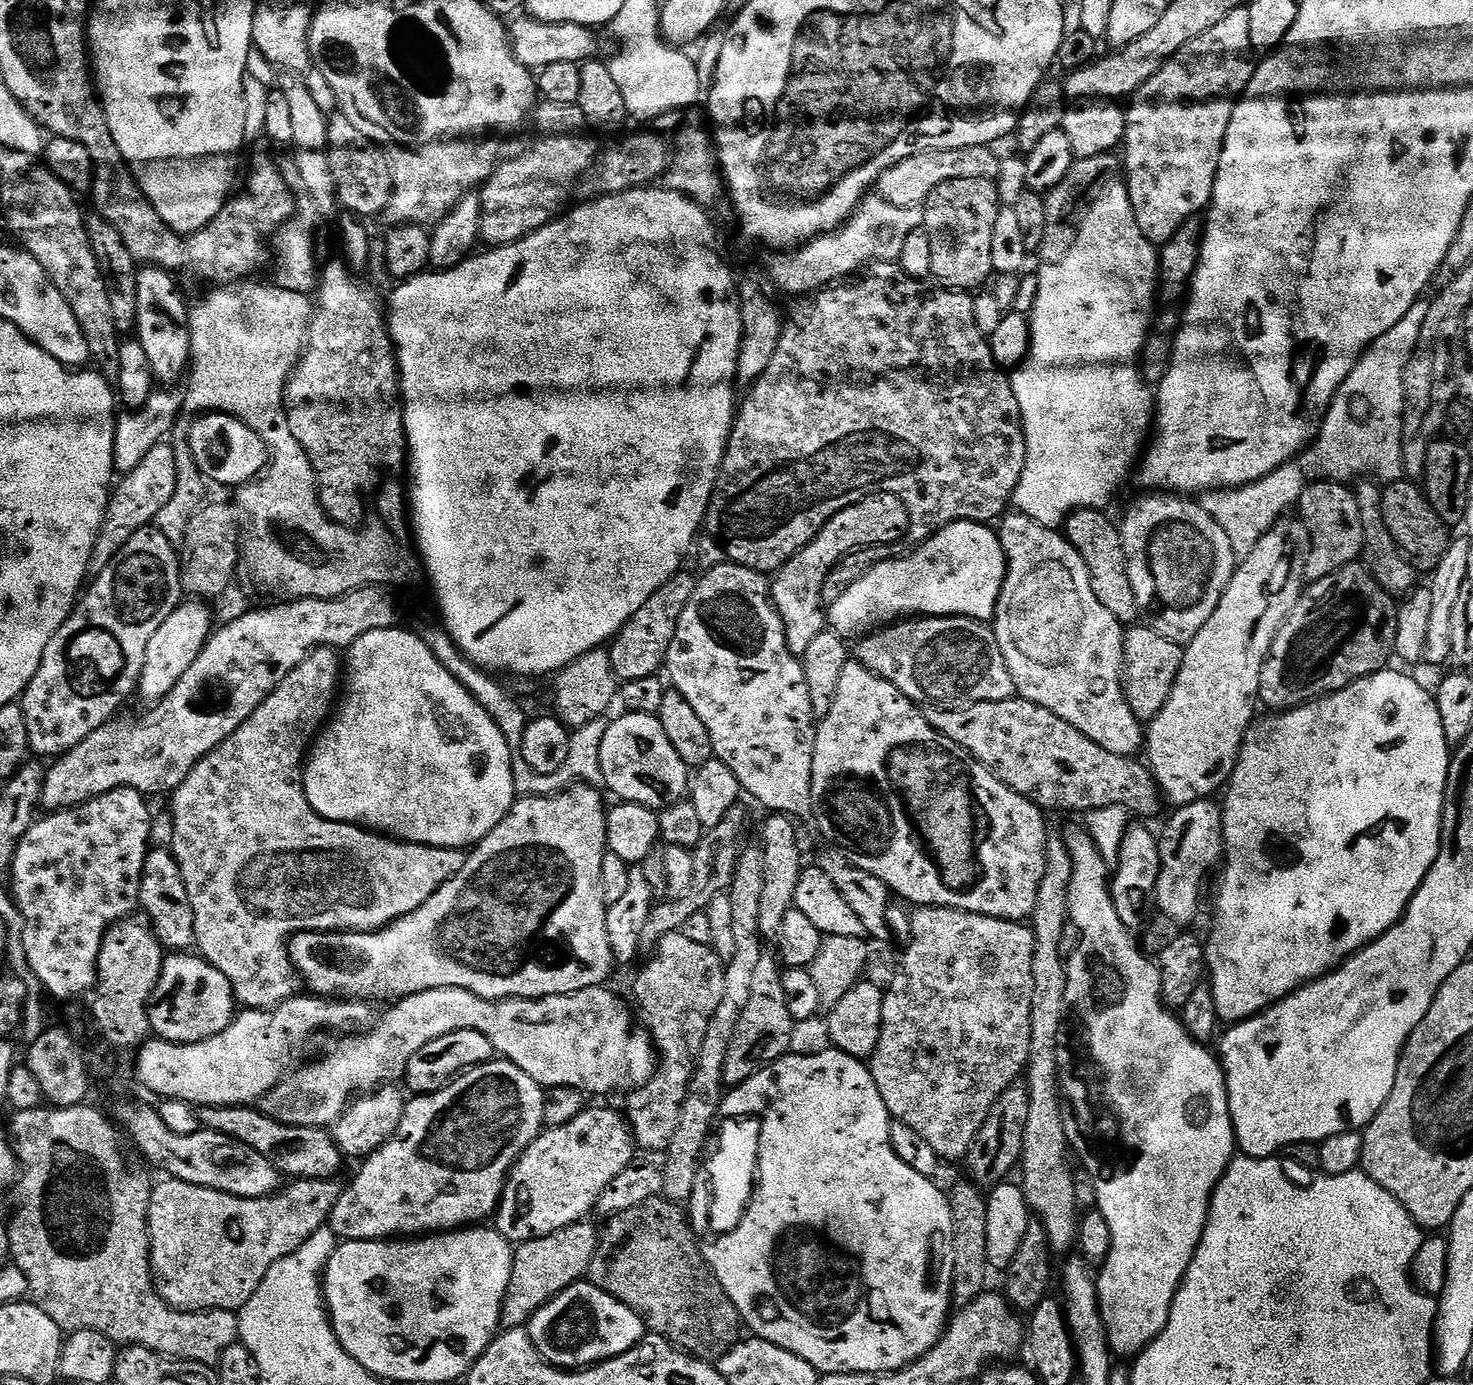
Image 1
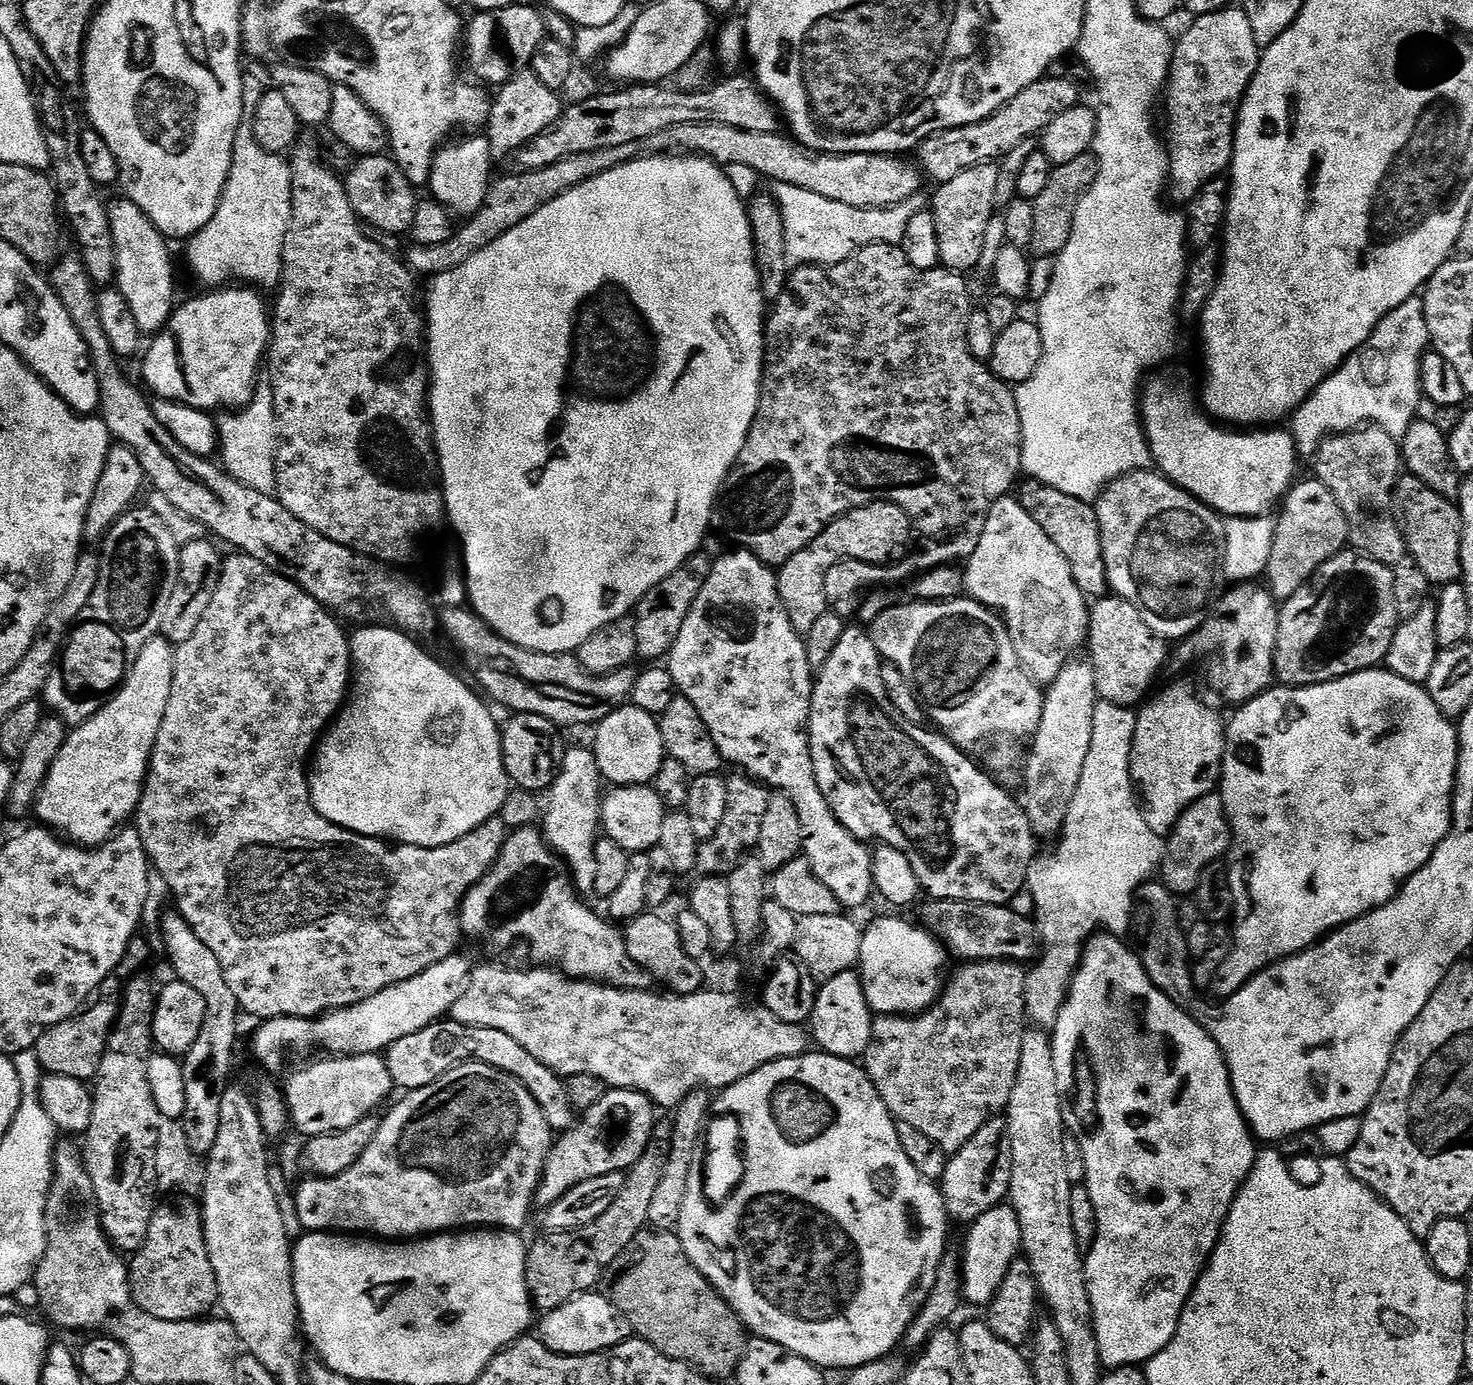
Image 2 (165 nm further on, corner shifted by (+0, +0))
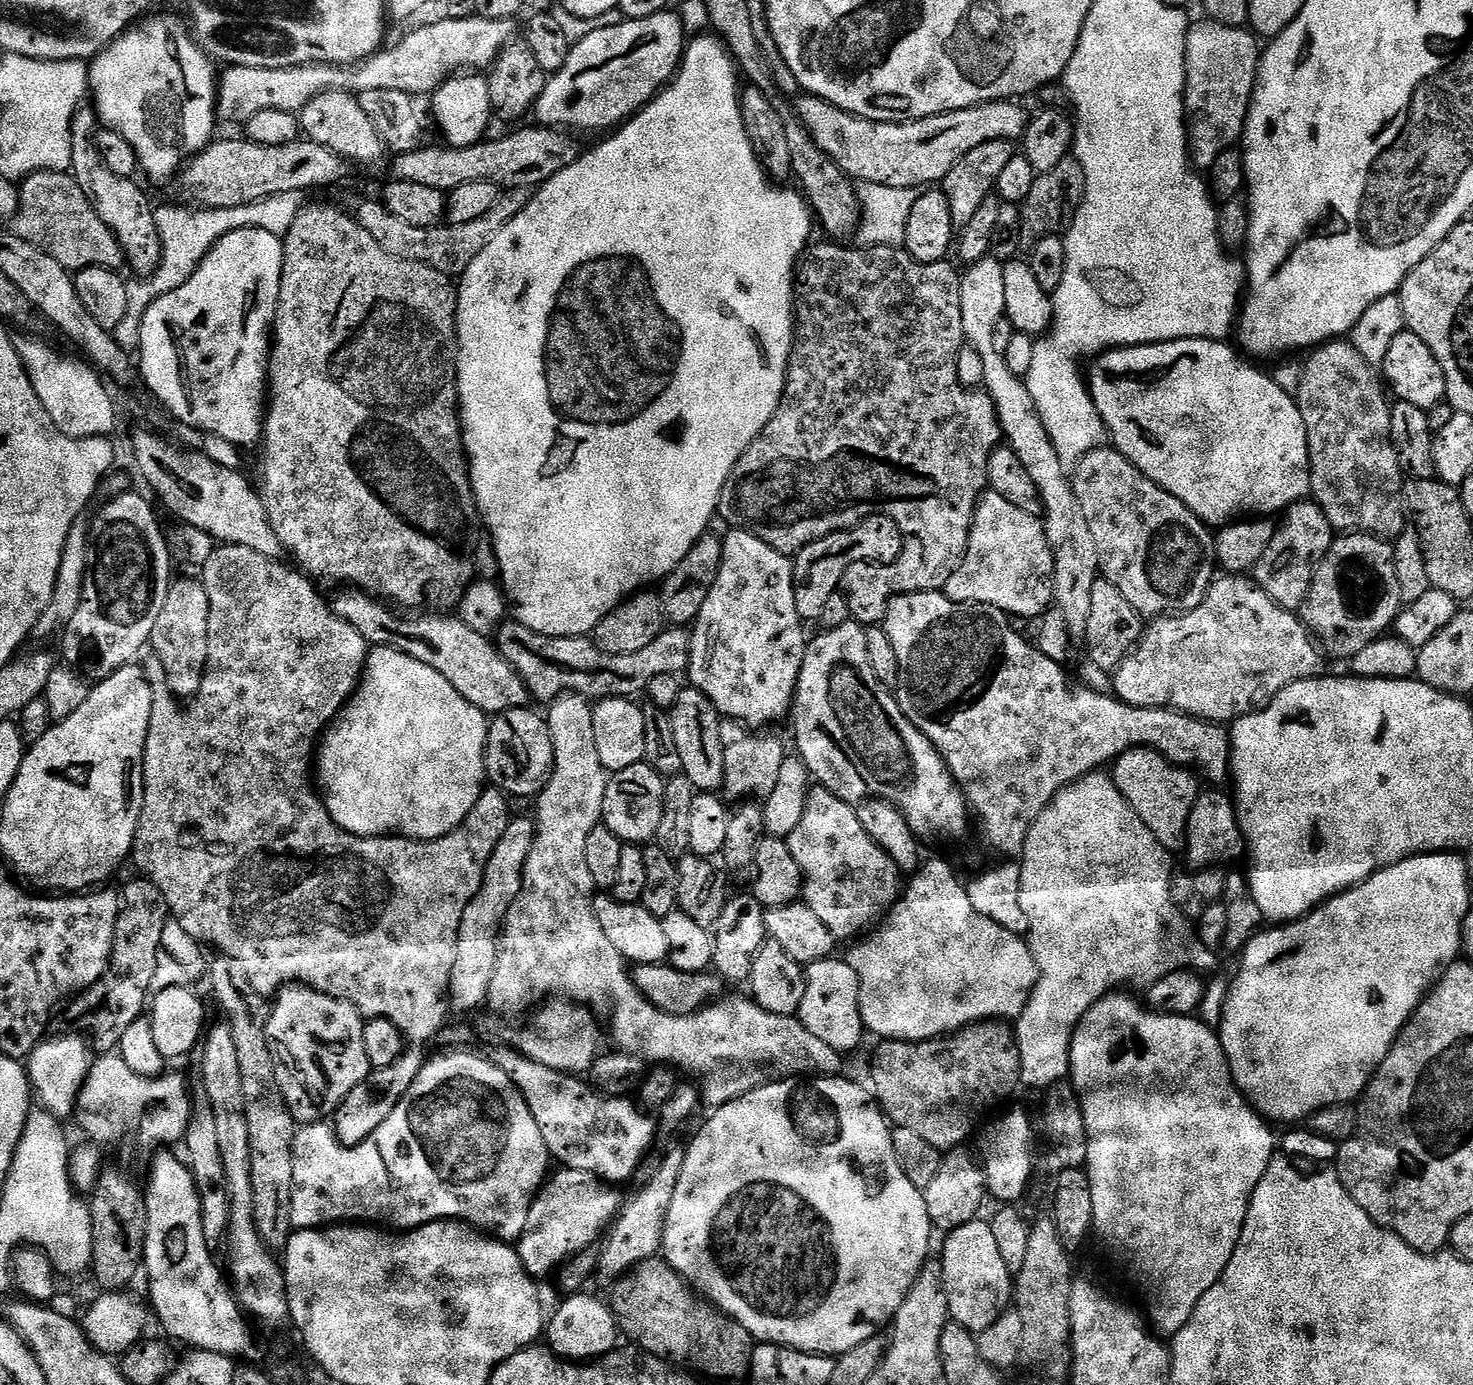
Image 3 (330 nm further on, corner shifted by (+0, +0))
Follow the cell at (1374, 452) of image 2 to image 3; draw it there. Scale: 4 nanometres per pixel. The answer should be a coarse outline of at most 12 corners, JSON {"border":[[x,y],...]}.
{"border":[[1344,338],[1294,395],[1337,533],[1409,527],[1381,373]]}

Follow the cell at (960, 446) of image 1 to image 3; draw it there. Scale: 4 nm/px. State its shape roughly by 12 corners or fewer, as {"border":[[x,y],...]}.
{"border":[[813,243],[719,515],[795,557],[888,516],[876,626],[962,566],[1002,444],[961,273]]}

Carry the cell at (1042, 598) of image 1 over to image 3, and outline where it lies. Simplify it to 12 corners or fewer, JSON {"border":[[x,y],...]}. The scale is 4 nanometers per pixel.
{"border":[[989,491],[942,591],[1012,618],[1053,607],[1041,517]]}

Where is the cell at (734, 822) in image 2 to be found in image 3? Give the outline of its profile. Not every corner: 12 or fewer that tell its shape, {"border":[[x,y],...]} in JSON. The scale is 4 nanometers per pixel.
{"border":[[721,719],[723,795],[763,802],[784,744],[739,720]]}

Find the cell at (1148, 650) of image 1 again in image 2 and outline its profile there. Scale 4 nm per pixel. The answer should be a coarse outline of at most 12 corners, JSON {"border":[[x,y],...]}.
{"border":[[1130,602],[1091,605],[1086,656],[1099,699],[1135,709],[1169,641]]}

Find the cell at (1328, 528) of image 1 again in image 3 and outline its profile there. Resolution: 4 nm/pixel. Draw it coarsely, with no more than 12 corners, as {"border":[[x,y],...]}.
{"border":[[1311,499],[1283,513],[1254,579],[1303,609],[1330,550],[1330,518]]}

